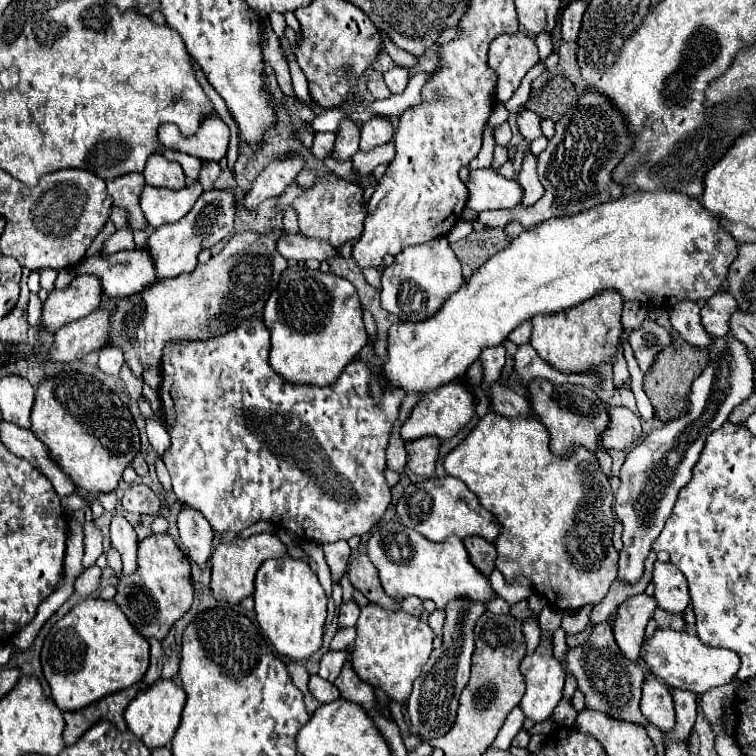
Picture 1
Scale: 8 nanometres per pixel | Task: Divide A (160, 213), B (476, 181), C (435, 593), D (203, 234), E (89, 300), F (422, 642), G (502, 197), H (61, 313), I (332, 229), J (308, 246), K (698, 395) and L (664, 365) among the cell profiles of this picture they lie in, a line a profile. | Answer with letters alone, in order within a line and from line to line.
A
B G
C
D
E H
F
I
J
K
L

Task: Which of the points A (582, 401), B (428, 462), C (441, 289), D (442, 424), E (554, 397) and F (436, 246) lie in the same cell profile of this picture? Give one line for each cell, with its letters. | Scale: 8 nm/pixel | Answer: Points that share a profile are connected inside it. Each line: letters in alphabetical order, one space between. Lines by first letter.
A E
B
C F
D

